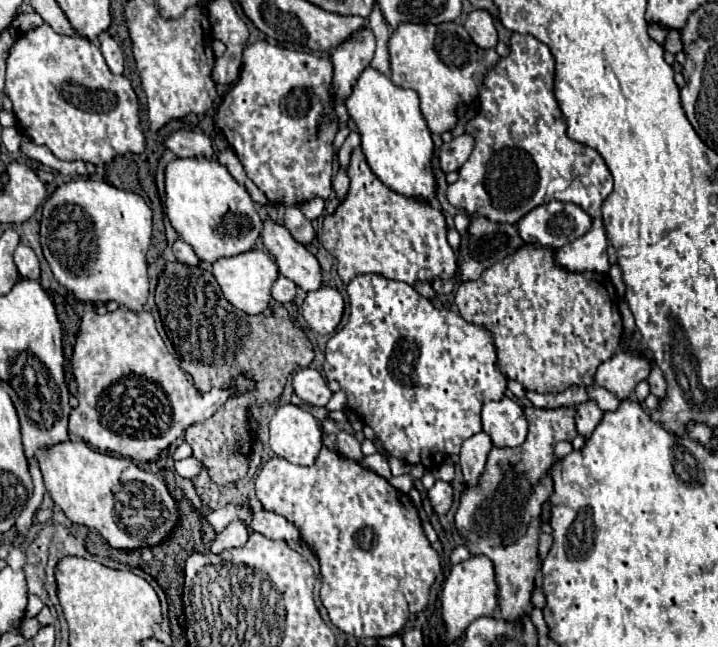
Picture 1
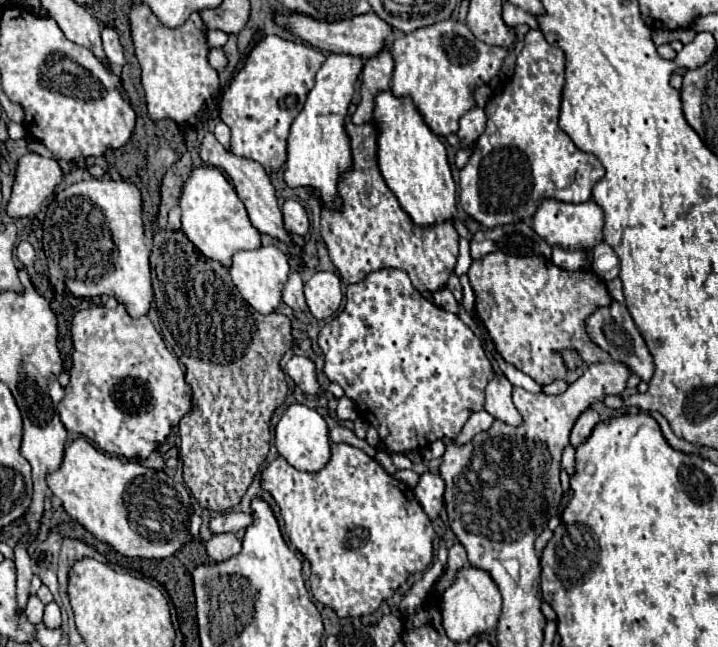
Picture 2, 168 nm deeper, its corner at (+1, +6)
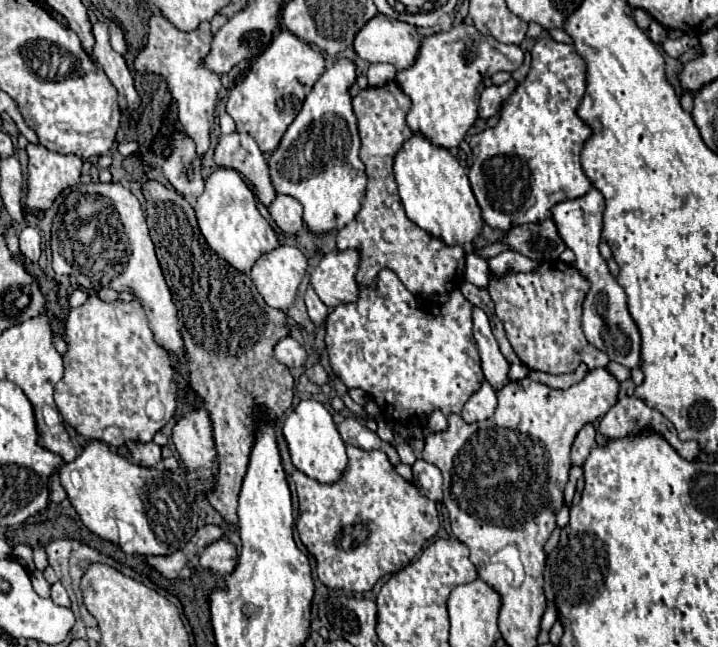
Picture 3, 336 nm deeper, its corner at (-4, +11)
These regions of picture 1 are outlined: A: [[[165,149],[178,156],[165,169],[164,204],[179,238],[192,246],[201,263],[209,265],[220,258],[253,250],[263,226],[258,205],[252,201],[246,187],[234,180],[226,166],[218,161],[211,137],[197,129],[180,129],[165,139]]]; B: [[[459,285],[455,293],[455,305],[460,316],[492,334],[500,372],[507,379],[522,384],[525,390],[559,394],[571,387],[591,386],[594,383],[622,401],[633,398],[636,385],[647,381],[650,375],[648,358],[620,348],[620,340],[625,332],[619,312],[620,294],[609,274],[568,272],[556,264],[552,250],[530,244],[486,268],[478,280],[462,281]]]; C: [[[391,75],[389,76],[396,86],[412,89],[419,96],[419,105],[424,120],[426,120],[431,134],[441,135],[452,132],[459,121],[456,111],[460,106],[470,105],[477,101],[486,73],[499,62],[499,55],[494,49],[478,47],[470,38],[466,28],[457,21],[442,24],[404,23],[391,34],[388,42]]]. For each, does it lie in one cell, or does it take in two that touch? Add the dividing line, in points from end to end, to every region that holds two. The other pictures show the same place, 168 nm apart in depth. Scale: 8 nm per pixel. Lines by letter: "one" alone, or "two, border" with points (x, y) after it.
A: two, border (178, 158), (201, 156), (208, 159), (216, 159)
B: two, border (620, 348), (596, 369), (592, 378), (594, 382)
C: one

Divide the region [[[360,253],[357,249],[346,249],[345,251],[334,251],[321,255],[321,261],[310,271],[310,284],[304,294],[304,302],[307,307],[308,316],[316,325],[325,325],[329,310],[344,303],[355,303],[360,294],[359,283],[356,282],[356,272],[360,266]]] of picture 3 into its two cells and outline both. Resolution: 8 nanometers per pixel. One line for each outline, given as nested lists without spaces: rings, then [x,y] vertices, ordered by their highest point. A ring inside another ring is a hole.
[[[357,249],[334,251],[321,255],[321,261],[310,271],[310,284],[329,310],[344,303],[355,303],[360,294],[356,272],[360,266]]]
[[[309,286],[307,289],[304,294],[304,302],[307,307],[308,316],[310,316],[310,319],[317,327],[325,325],[326,318],[329,315],[329,307],[324,305],[313,287]]]

